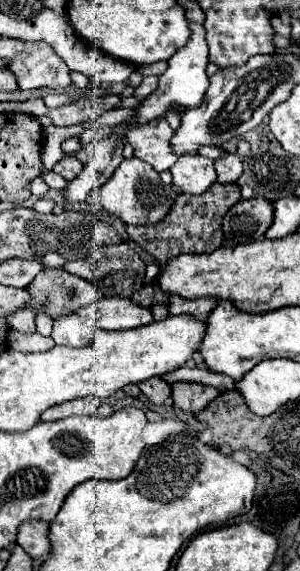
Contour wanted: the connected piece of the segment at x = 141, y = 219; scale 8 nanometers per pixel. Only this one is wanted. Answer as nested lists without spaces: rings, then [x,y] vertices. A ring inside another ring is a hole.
[[[136,157],[124,159],[120,167],[114,171],[114,175],[100,187],[102,207],[110,215],[120,217],[126,225],[154,225],[162,221],[170,213],[178,195],[180,191],[176,187],[164,185],[158,171],[154,171],[144,161],[138,161]]]

